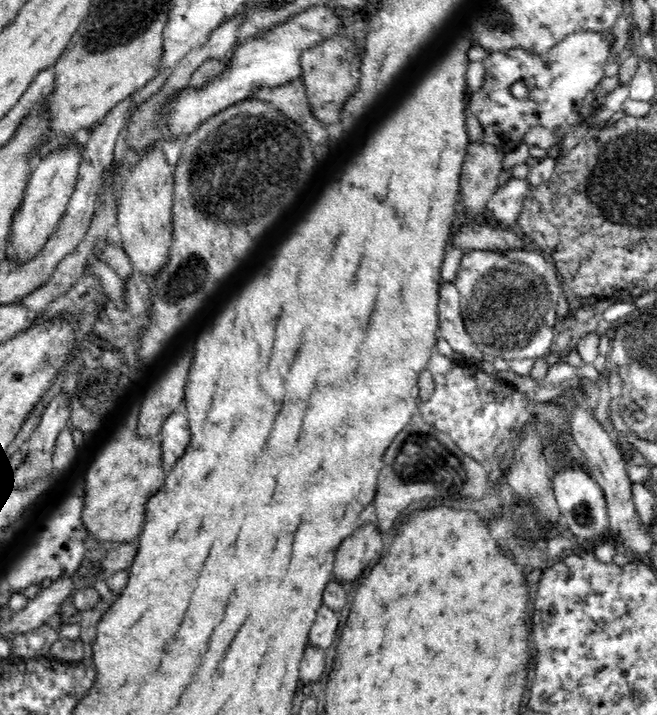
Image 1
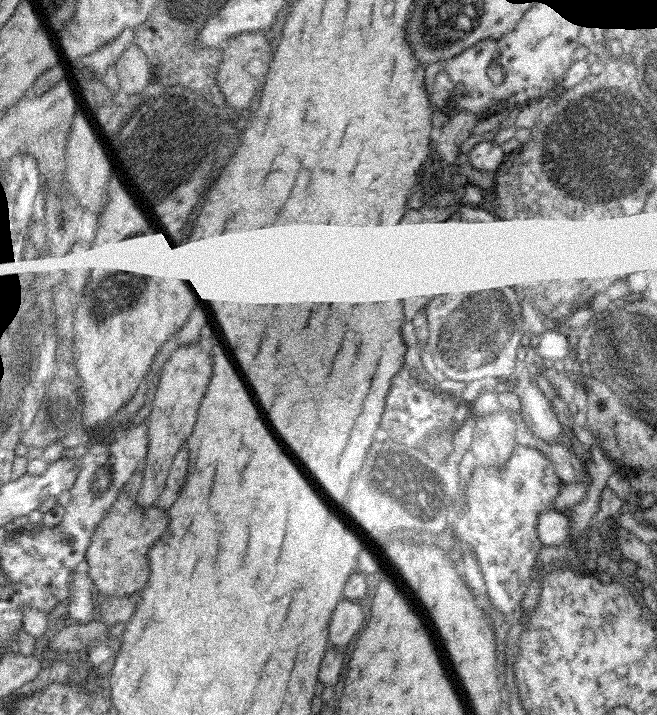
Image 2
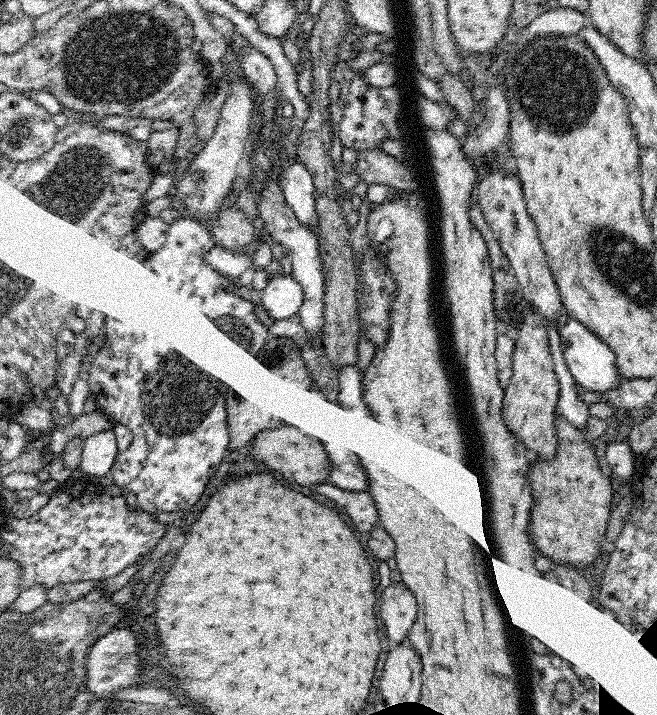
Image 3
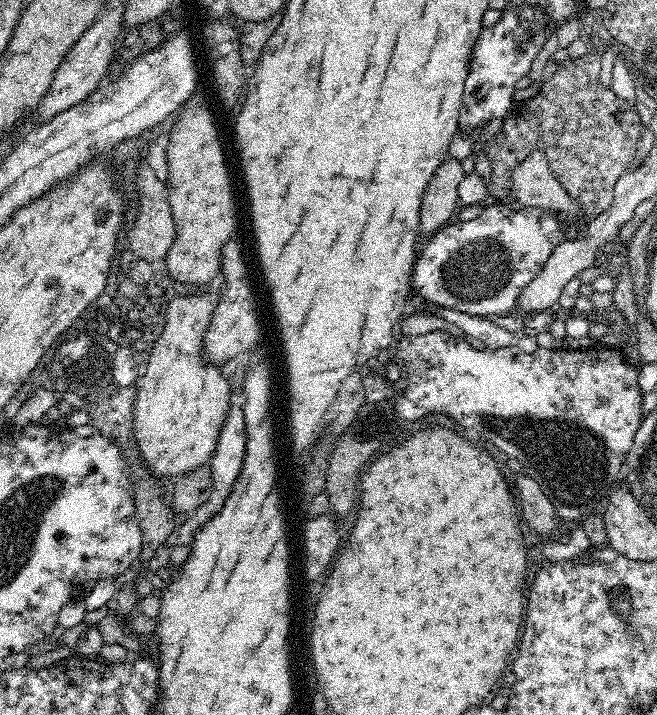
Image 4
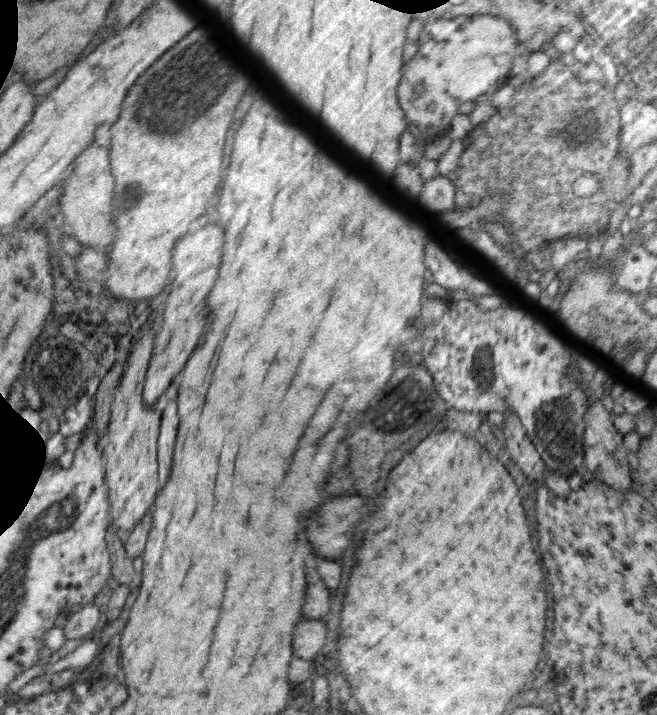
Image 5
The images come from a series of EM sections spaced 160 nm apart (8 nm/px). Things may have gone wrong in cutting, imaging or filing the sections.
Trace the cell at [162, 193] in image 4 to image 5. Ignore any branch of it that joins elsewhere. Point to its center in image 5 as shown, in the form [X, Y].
[86, 200]

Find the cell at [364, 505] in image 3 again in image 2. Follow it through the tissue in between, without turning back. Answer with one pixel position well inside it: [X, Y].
[347, 620]

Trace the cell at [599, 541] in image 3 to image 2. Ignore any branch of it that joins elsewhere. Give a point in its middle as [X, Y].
[118, 562]

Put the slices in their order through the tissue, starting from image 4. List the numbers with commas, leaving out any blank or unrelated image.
4, 5, 1, 2, 3

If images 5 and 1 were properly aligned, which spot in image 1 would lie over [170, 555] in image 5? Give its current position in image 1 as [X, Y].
[177, 571]

